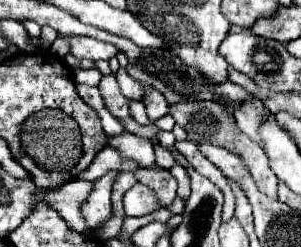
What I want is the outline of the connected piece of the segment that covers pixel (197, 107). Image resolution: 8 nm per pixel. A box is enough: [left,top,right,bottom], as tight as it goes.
[170,101,278,199]

